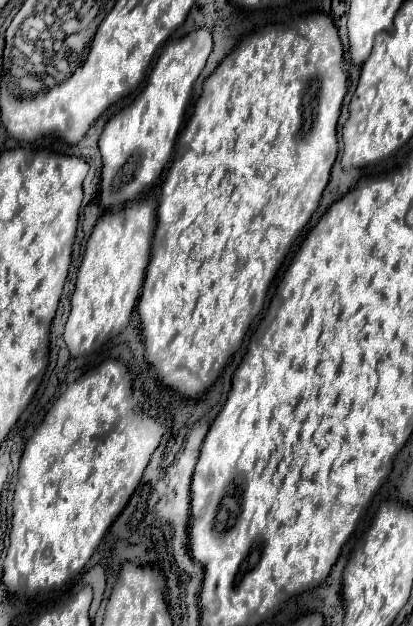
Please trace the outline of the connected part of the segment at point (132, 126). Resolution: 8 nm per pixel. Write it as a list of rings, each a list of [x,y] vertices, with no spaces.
[[[207,29],[191,31],[189,35],[165,45],[141,95],[105,123],[99,139],[99,151],[103,157],[99,201],[105,209],[123,207],[127,201],[137,199],[145,187],[161,175],[183,123],[191,87],[203,71],[211,47],[211,33]]]

